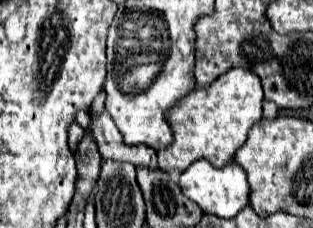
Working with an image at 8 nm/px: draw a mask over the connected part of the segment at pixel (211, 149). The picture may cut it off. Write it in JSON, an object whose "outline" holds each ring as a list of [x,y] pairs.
{"outline":[[[232,68],[210,86],[192,90],[178,106],[168,112],[168,122],[174,130],[174,142],[158,150],[160,170],[178,176],[200,158],[218,168],[232,162],[236,150],[244,144],[250,126],[262,120],[262,104],[264,92],[260,78],[244,68]]]}

